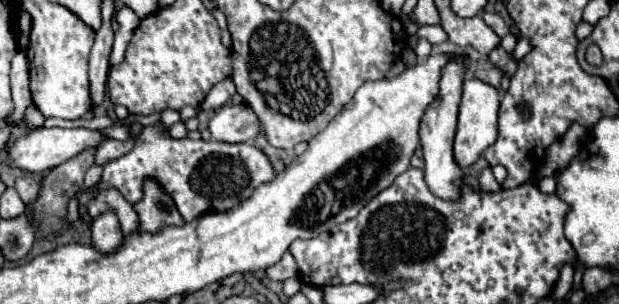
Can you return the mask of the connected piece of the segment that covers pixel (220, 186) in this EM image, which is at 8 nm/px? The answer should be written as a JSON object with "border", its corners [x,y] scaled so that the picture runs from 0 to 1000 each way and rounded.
{"border":[[[247,405],[231,418],[205,510],[176,530],[166,549],[166,582],[153,622],[128,641],[128,701],[131,714],[141,707],[144,655],[150,655],[157,628],[170,628],[170,615],[189,615],[189,628],[215,674],[228,655],[228,602],[234,602],[234,589],[254,589],[254,602],[267,615],[267,635],[283,661],[292,714],[305,734],[305,720],[318,720],[318,707],[331,707],[331,694],[376,688],[383,668],[402,655],[422,602],[435,602],[441,576],[444,563],[435,516],[409,470],[373,477],[347,457],[279,457],[267,411]]]}

